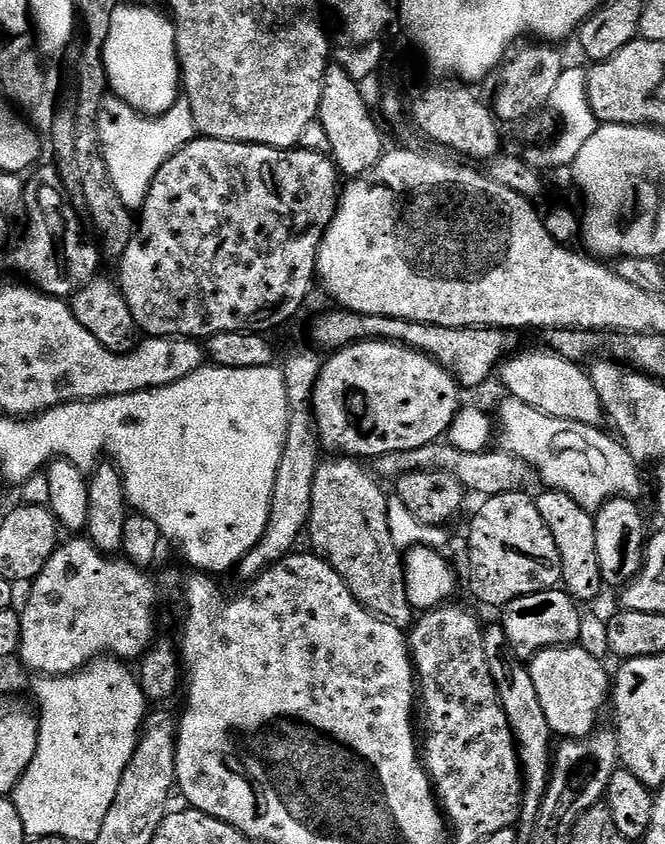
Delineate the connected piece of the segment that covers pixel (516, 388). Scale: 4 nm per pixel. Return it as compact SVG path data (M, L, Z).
M545 350L519 351L501 365L498 372L508 394L515 400L526 402L530 407L550 417L582 422L598 426L605 419L601 398L593 386L591 375L579 363L562 359L556 353Z

